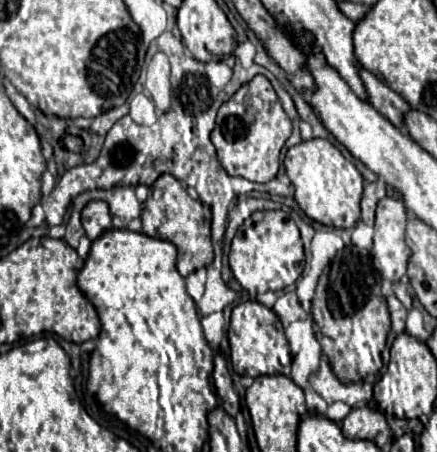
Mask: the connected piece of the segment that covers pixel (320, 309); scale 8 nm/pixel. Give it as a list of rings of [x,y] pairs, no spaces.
[[[357,248],[343,250],[329,264],[327,284],[325,284],[325,288],[319,288],[319,292],[321,290],[323,290],[323,294],[315,296],[315,300],[313,300],[313,330],[315,330],[315,338],[319,340],[323,354],[327,356],[335,376],[343,384],[349,384],[349,382],[363,380],[367,374],[377,374],[383,366],[381,352],[385,348],[387,334],[391,330],[391,318],[389,318],[387,302],[381,296],[381,274],[373,266],[371,254],[367,250],[357,250]]]

